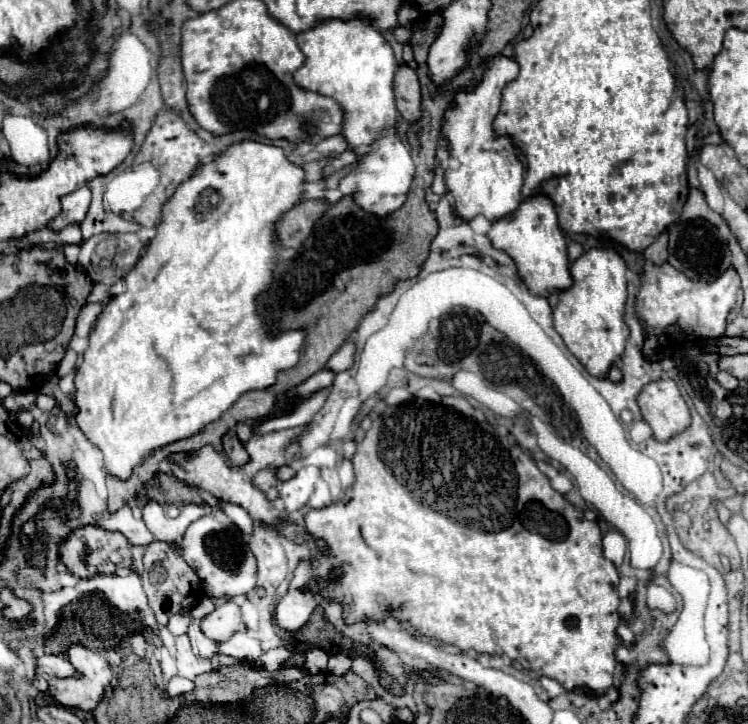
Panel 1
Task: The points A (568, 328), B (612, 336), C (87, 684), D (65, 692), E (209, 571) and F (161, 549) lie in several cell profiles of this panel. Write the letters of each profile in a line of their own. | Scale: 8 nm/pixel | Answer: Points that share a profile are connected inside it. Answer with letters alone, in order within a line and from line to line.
A B
C D
E
F

